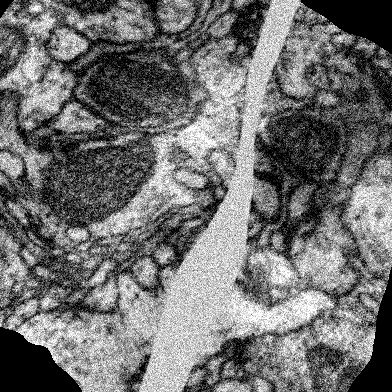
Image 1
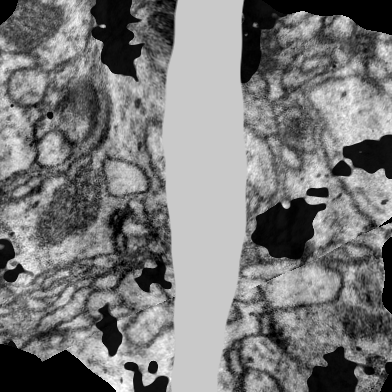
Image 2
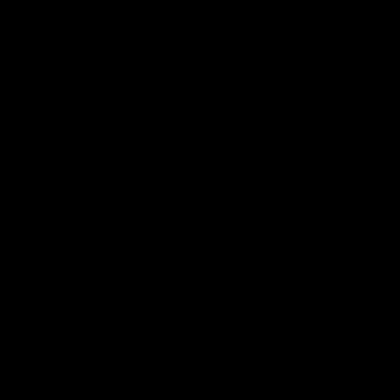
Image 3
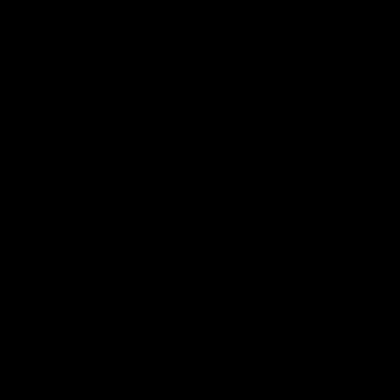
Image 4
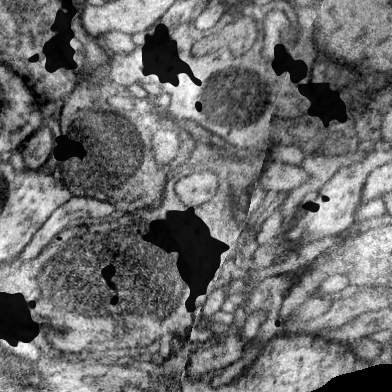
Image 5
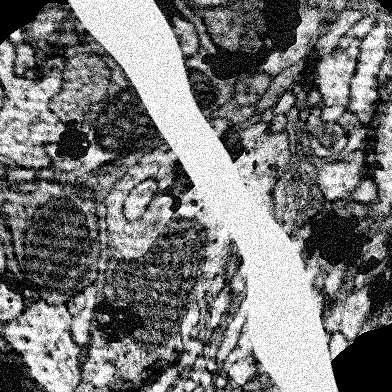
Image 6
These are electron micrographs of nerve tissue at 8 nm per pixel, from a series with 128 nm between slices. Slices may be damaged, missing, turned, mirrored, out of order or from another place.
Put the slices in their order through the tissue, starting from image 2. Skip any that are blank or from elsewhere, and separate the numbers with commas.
2, 1, 6, 5

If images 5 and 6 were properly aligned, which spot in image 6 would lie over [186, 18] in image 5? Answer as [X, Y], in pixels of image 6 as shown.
[17, 92]

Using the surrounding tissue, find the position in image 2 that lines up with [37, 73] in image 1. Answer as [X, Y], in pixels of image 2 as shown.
[5, 122]

